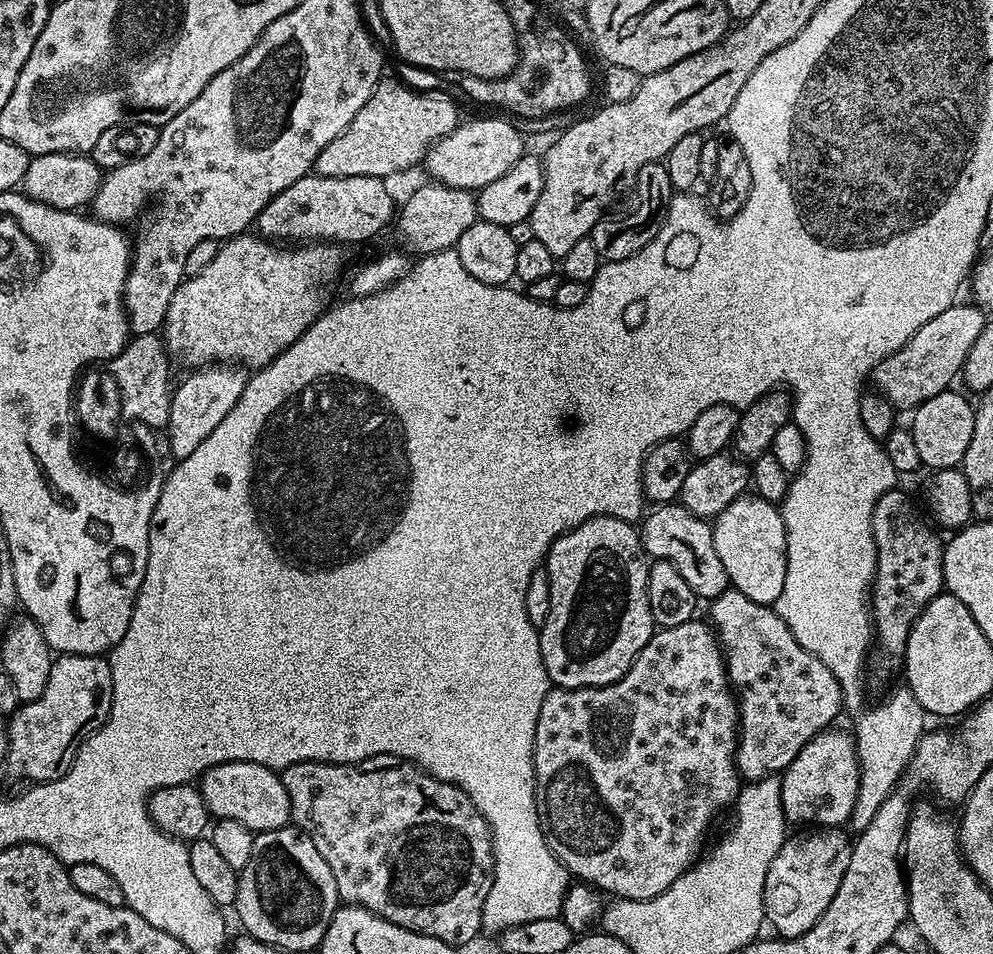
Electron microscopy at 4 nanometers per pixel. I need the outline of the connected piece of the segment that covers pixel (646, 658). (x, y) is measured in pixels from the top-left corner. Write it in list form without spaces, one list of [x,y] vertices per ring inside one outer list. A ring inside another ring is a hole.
[[[693,618],[682,622],[682,626],[670,626],[653,631],[650,642],[642,646],[636,655],[630,670],[618,682],[606,685],[605,688],[557,688],[549,687],[546,698],[542,702],[542,710],[538,710],[538,726],[536,727],[536,745],[532,761],[536,771],[536,809],[540,815],[540,825],[550,849],[573,877],[587,882],[593,889],[601,893],[613,892],[613,897],[622,900],[646,900],[662,894],[684,872],[688,871],[697,860],[701,859],[704,848],[704,831],[712,824],[712,819],[723,808],[731,809],[736,802],[736,795],[742,787],[740,771],[736,769],[736,745],[738,743],[738,697],[728,678],[728,665],[724,663],[724,653],[719,639],[711,623]],[[640,704],[640,736],[632,736],[632,740],[623,739],[621,748],[611,756],[608,752],[600,752],[596,745],[598,729],[592,725],[592,716],[600,712],[600,708],[636,708]]]

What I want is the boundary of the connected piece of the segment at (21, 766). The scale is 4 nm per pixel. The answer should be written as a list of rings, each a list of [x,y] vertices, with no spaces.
[[[57,655],[52,662],[50,682],[34,702],[20,704],[9,717],[8,772],[24,782],[45,784],[62,778],[74,762],[84,740],[108,720],[112,712],[112,675],[104,656]]]

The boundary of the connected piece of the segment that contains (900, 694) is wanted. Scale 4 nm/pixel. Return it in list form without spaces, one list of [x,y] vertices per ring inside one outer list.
[[[900,686],[897,692],[890,693],[881,704],[864,708],[857,714],[854,739],[856,757],[860,763],[860,793],[850,821],[857,833],[866,830],[866,826],[874,822],[874,816],[881,809],[882,802],[886,802],[890,793],[896,791],[918,742],[924,737],[924,719],[924,708],[906,686]]]

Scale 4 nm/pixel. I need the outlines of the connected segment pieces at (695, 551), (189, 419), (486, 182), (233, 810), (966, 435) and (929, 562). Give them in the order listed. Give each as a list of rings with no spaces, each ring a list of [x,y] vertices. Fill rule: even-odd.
[[[680,502],[662,504],[651,510],[653,512],[649,511],[643,517],[638,528],[645,553],[652,560],[665,560],[677,567],[678,574],[686,578],[690,590],[694,590],[694,594],[701,601],[711,602],[714,598],[718,598],[718,594],[729,591],[726,566],[722,566],[718,550],[714,550],[712,524],[707,519],[691,513]]]
[[[209,366],[189,371],[187,375],[180,385],[175,385],[166,425],[168,444],[172,447],[177,461],[194,454],[197,446],[205,438],[210,438],[214,426],[218,426],[218,422],[222,422],[222,418],[226,418],[226,414],[234,410],[238,398],[242,398],[242,390],[246,383],[245,373],[236,366]]]
[[[500,118],[504,120],[468,120],[465,119],[463,122],[457,124],[455,130],[450,134],[446,134],[446,138],[442,138],[439,140],[437,144],[434,145],[433,148],[424,155],[424,159],[422,161],[423,167],[428,167],[428,172],[433,181],[438,184],[445,184],[446,186],[450,186],[451,188],[467,188],[469,190],[479,190],[485,188],[486,186],[490,186],[490,182],[494,182],[497,178],[502,178],[502,174],[506,174],[506,170],[510,170],[510,166],[514,166],[514,162],[518,162],[521,156],[525,155],[526,148],[524,148],[524,140],[520,137],[520,132],[515,128],[514,125],[511,124],[513,121],[508,118]]]
[[[226,762],[207,768],[199,777],[198,787],[209,813],[216,820],[242,822],[251,832],[269,832],[289,827],[292,818],[290,794],[274,768],[258,766],[258,762]]]
[[[956,391],[934,394],[934,398],[922,402],[911,413],[910,431],[915,449],[918,450],[918,458],[925,469],[960,468],[966,458],[966,450],[970,447],[970,438],[974,438],[976,409],[973,401],[968,401],[969,397],[963,391]]]
[[[900,491],[882,494],[874,506],[872,519],[876,573],[870,589],[875,644],[870,652],[870,672],[880,680],[888,680],[895,672],[897,675],[901,671],[904,651],[914,622],[926,610],[929,602],[945,591],[944,544],[940,540],[941,533],[929,523],[923,511],[920,513],[916,509],[915,502]]]

